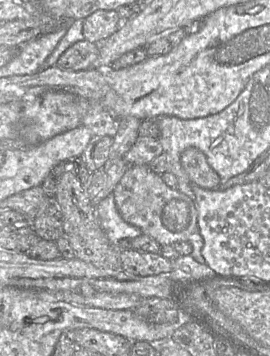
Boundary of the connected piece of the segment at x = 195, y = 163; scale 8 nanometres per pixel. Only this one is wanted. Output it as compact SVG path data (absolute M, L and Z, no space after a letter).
M188 148L181 154L181 164L191 182L203 189L214 190L221 184L219 175L209 165L205 154Z

